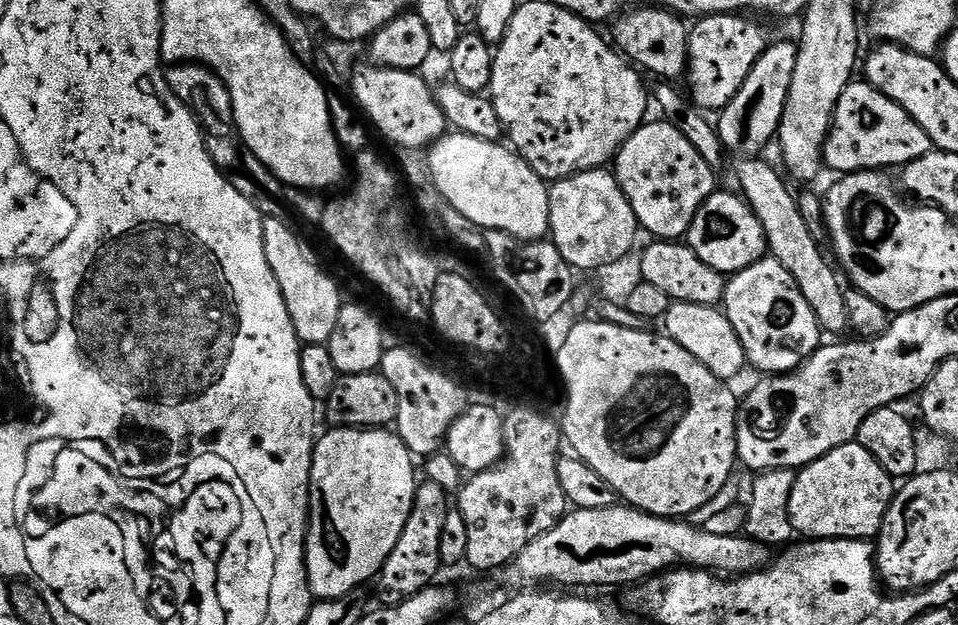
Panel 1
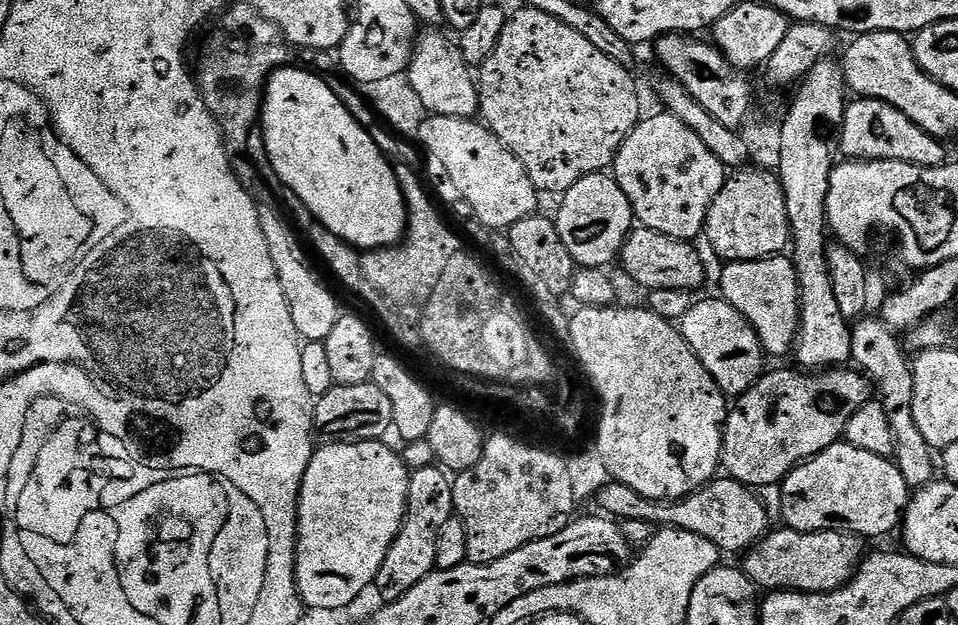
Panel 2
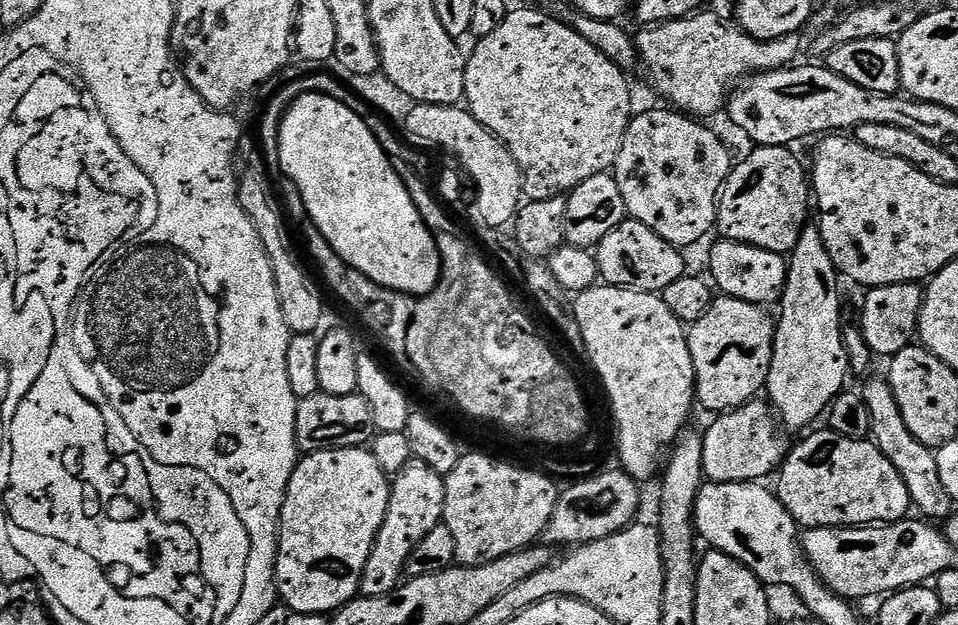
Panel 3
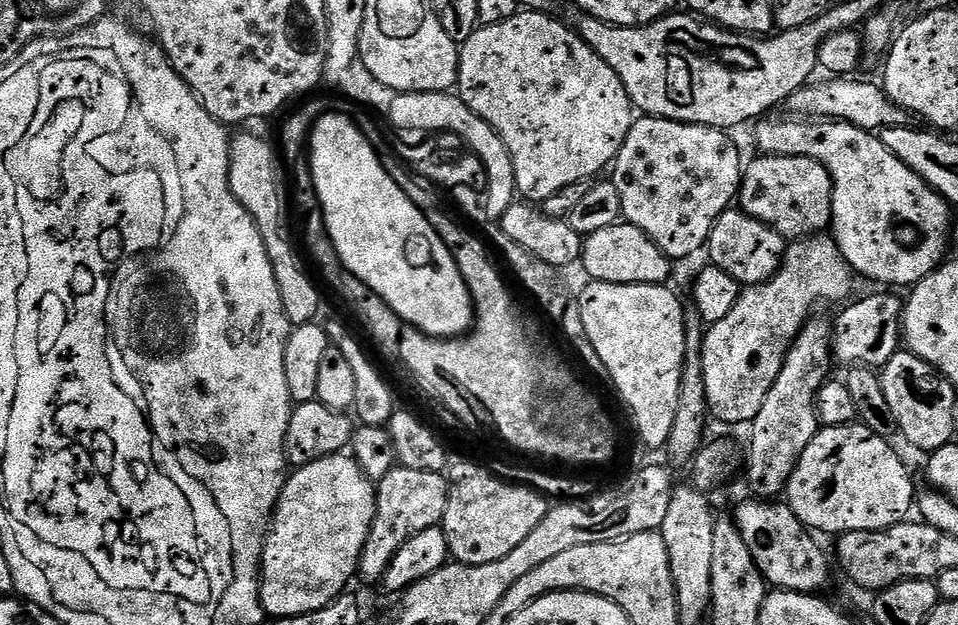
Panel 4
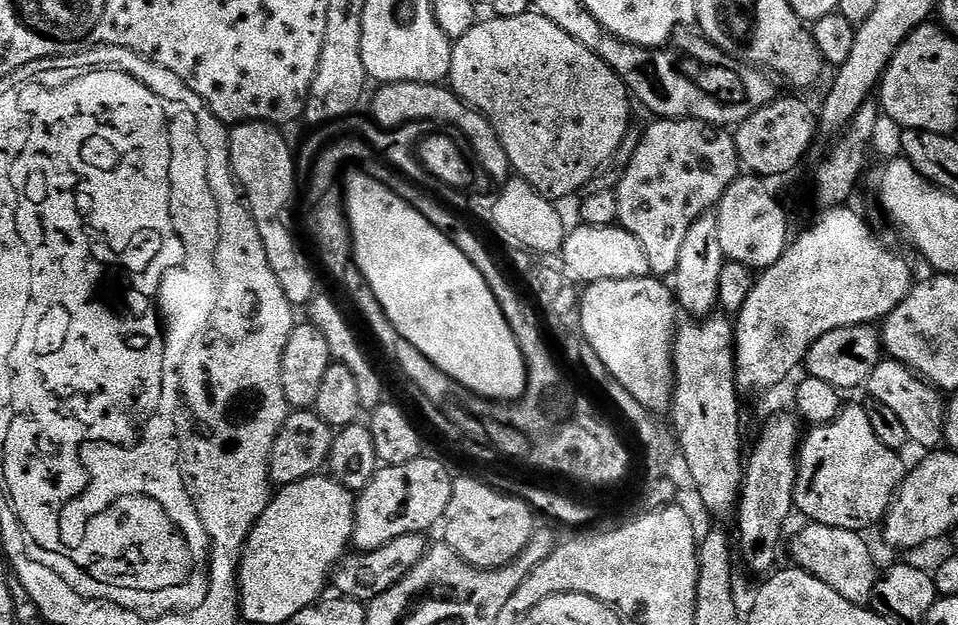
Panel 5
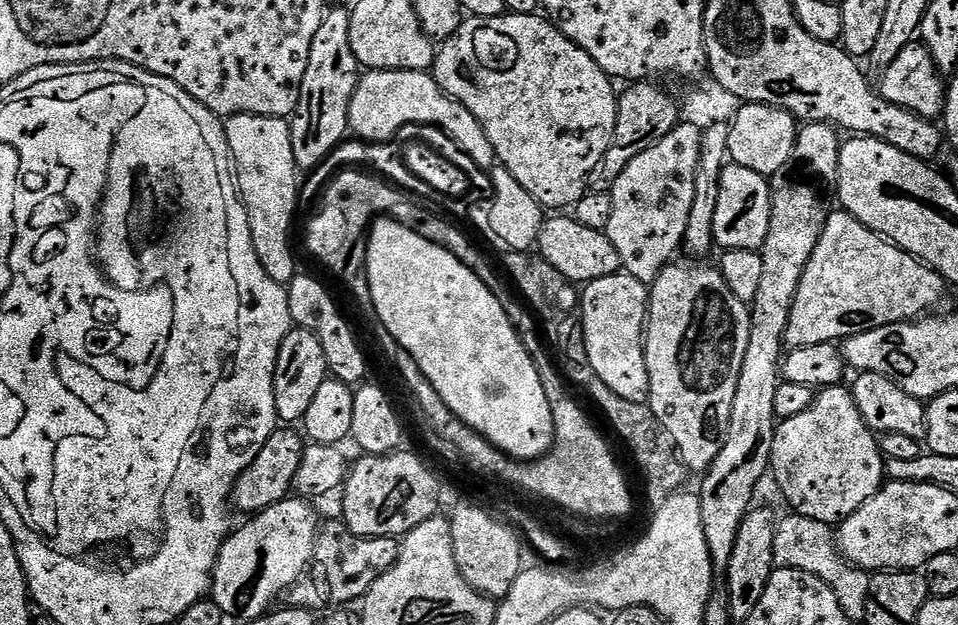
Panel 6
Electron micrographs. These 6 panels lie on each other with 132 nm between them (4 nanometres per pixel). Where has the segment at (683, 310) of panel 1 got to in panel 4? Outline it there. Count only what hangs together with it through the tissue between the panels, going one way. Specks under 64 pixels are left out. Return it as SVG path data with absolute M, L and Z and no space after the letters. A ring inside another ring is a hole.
M821 234L789 243L784 261L780 264L779 270L772 275L771 280L764 284L745 287L738 302L734 302L734 310L730 310L730 314L726 314L722 322L711 325L705 331L702 370L706 378L709 413L715 419L717 416L724 424L751 425L758 410L762 410L762 402L766 402L766 394L770 394L770 386L774 386L782 370L790 346L815 313L812 311L819 304L843 305L852 292L852 280L854 281L852 267L845 262L836 241L827 235Z

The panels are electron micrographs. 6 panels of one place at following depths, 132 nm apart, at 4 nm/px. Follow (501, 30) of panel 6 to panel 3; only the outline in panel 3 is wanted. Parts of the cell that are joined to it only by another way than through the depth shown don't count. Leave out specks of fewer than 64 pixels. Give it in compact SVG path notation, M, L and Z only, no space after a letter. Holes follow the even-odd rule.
M520 8L509 11L506 22L494 30L494 34L481 36L475 41L476 49L467 57L465 66L465 92L463 99L466 101L466 107L472 113L472 117L477 120L486 130L490 130L500 141L508 147L508 152L518 162L520 175L524 181L523 195L529 201L554 199L556 196L564 196L586 182L586 178L594 178L594 174L599 172L608 172L615 165L618 154L622 150L624 135L628 129L628 123L631 122L634 109L632 109L632 92L628 89L629 77L606 54L594 50L582 34L578 34L573 28L565 24L563 19L547 16L544 12L539 12L536 8Z

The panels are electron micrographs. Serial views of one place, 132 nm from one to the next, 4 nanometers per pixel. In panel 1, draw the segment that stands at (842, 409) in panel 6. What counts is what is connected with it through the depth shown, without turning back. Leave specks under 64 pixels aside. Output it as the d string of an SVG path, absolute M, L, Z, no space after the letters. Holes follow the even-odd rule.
M858 442L843 444L837 448L831 448L822 458L810 462L805 468L796 473L793 492L789 500L789 517L795 531L801 537L812 540L872 540L879 537L880 527L884 525L884 519L888 508L892 504L894 495L893 477Z

